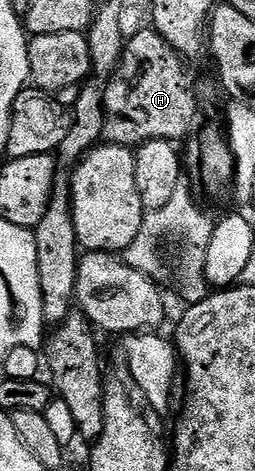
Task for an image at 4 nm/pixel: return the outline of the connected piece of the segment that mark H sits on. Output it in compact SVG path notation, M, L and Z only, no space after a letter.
M148 28L126 40L123 57L104 91L104 140L135 149L151 140L181 142L192 132L200 116L200 100L196 97L196 84L188 73L189 65L183 56L162 38L159 32Z

